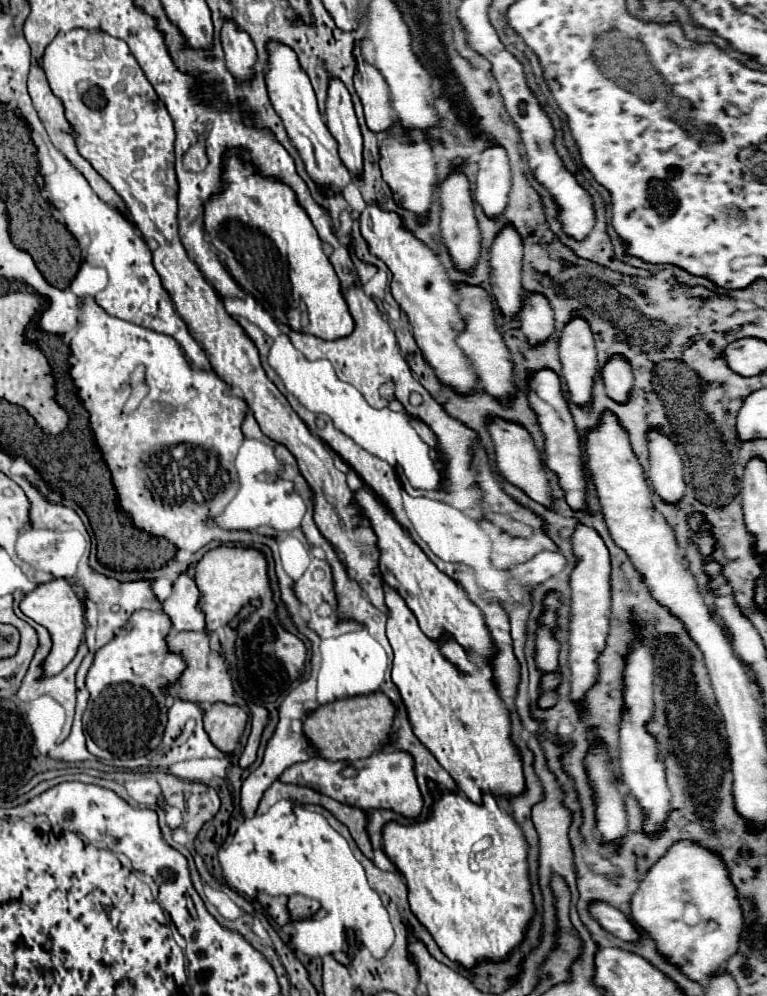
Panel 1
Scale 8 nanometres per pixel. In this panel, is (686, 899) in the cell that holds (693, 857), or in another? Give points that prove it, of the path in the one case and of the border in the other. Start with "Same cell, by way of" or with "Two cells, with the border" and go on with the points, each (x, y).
Same cell, by way of (697, 878)

